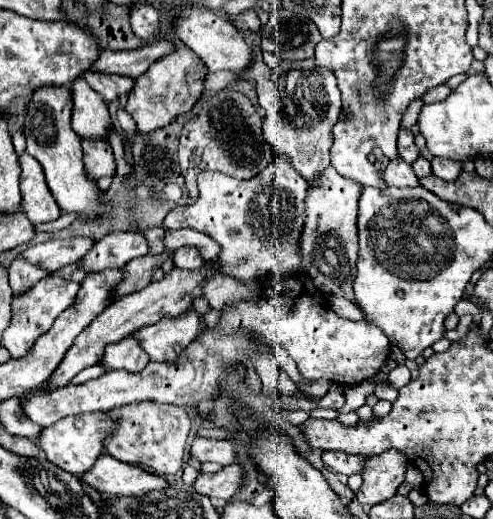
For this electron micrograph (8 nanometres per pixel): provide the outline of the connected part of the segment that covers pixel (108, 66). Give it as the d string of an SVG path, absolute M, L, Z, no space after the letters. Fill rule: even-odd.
M167 39L143 45L141 49L133 49L133 51L109 51L109 49L105 49L105 51L101 51L99 59L91 65L91 71L139 77L155 59L165 57L173 51L175 51L175 45Z

